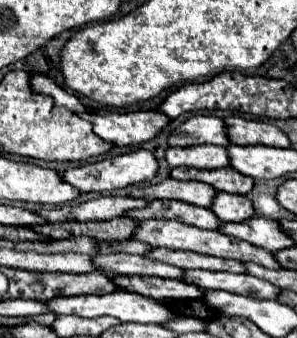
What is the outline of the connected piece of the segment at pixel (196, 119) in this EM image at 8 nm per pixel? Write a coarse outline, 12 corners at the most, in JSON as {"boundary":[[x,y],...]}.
{"boundary":[[194,115],[170,135],[170,147],[228,147],[224,121]]}

